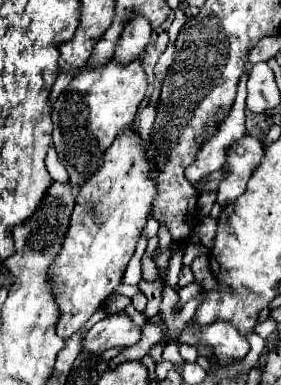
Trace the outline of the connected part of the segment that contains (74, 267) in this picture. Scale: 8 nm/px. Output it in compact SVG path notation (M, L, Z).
M123 130L123 134L119 134L119 138L115 138L111 148L107 150L103 166L81 186L79 194L75 196L75 208L67 234L63 238L63 246L55 256L55 262L51 262L47 270L51 292L55 294L53 298L61 310L57 334L63 340L73 336L95 314L95 310L105 302L105 298L115 290L115 286L121 284L123 272L135 252L139 234L149 218L149 208L155 198L155 180L151 178L151 170L153 166L149 158L141 152L141 138L133 130Z

